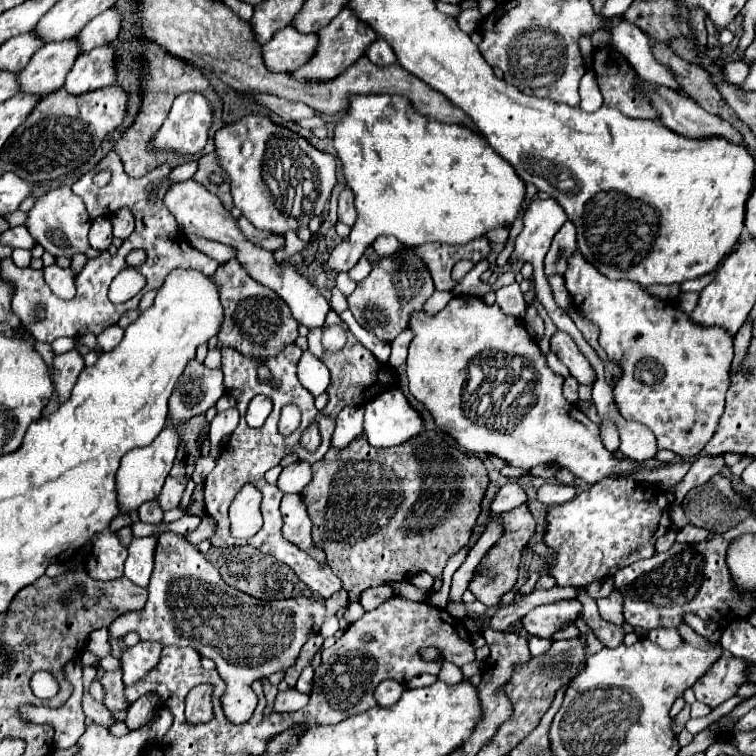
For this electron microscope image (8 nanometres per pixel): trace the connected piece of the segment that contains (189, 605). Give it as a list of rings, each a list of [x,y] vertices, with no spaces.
[[[166,532],[158,538],[156,556],[154,556],[154,572],[148,584],[148,602],[142,610],[126,612],[118,616],[110,626],[108,634],[110,638],[118,640],[124,638],[128,632],[136,632],[142,640],[176,644],[176,646],[190,646],[200,652],[200,656],[206,656],[216,662],[216,670],[220,678],[226,684],[226,690],[220,698],[222,710],[226,720],[232,724],[244,724],[254,714],[254,702],[250,700],[250,684],[258,680],[260,676],[270,676],[278,670],[288,670],[294,666],[300,648],[306,644],[308,638],[316,636],[320,632],[322,622],[328,616],[334,616],[340,608],[348,604],[346,590],[338,590],[328,600],[310,600],[306,596],[288,598],[288,600],[274,600],[274,602],[258,602],[256,598],[250,598],[248,594],[242,594],[240,590],[234,590],[222,582],[218,570],[198,552],[196,546],[186,542],[180,534]]]

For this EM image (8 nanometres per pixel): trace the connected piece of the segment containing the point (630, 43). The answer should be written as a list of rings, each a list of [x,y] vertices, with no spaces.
[[[620,20],[610,30],[610,34],[612,34],[612,44],[616,46],[616,50],[626,50],[626,60],[630,62],[630,66],[634,66],[636,74],[642,80],[656,86],[666,86],[670,90],[678,90],[684,96],[688,96],[684,88],[678,84],[678,80],[672,76],[672,72],[666,70],[666,66],[662,66],[662,62],[654,58],[650,40],[638,26],[626,20]]]

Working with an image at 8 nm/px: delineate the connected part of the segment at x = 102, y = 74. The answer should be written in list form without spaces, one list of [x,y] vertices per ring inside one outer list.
[[[98,46],[90,54],[80,54],[66,76],[64,90],[72,96],[86,94],[116,82],[114,54],[108,46]]]

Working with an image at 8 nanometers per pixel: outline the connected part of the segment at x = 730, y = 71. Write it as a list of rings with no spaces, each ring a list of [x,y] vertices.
[[[738,60],[738,62],[728,62],[722,70],[722,76],[724,76],[724,82],[732,84],[732,86],[740,86],[748,74],[748,64]]]

